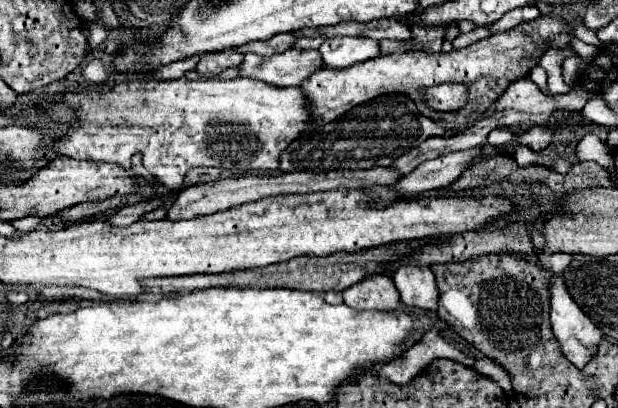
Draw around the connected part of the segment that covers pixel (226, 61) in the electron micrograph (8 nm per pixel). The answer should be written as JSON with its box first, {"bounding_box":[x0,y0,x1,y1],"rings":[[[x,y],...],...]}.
{"bounding_box":[195,51,243,77],"rings":[[[223,51],[223,53],[209,53],[209,55],[203,55],[195,67],[197,73],[205,75],[205,77],[213,77],[213,75],[219,75],[221,71],[229,69],[229,67],[235,67],[243,61],[243,55],[237,53],[237,51]]]}

